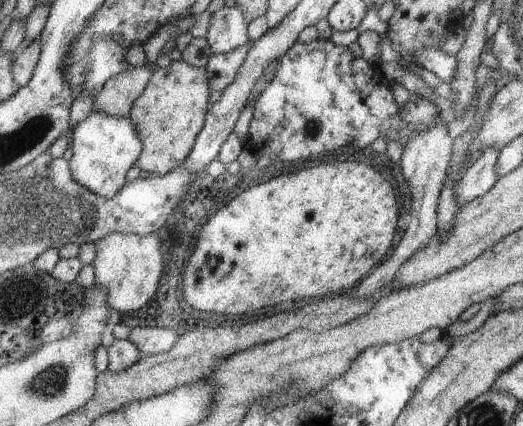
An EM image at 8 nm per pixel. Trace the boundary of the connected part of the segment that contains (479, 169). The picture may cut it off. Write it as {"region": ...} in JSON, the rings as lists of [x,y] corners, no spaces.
{"region":[[[495,147],[486,149],[471,167],[463,171],[463,177],[453,187],[457,201],[464,206],[466,203],[485,195],[498,180],[495,165],[500,151]]]}

